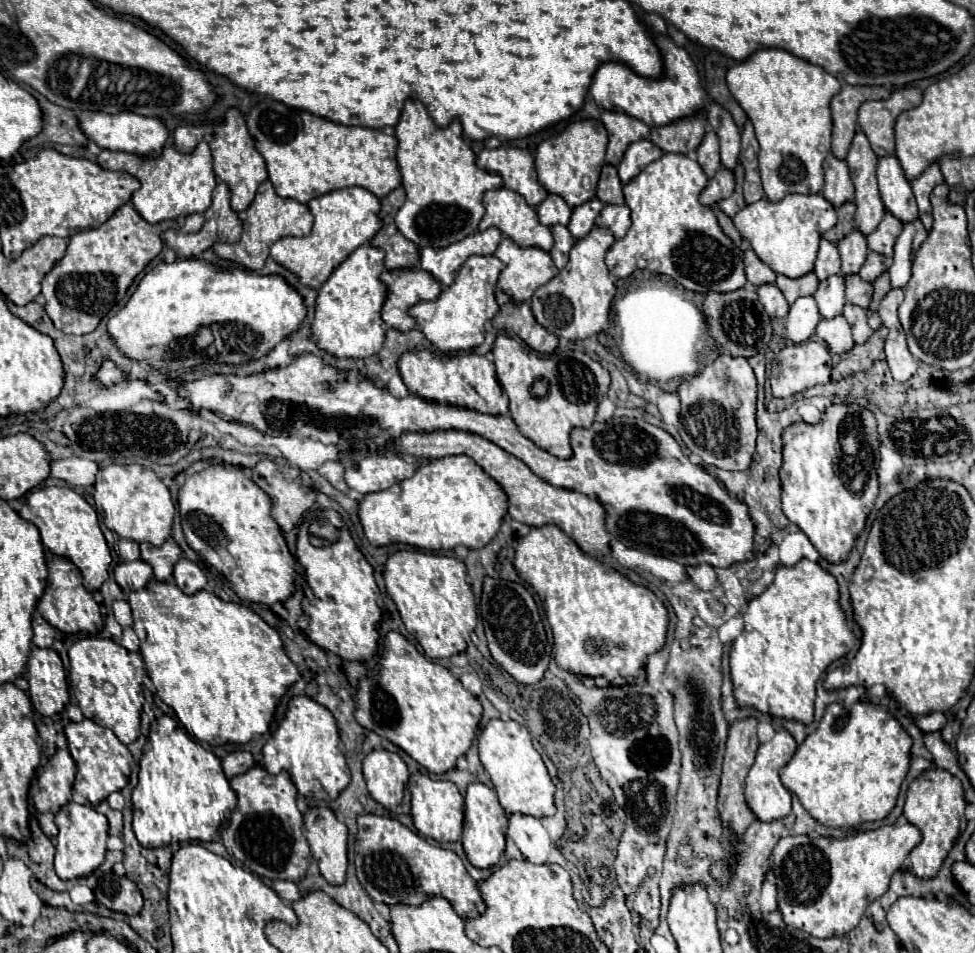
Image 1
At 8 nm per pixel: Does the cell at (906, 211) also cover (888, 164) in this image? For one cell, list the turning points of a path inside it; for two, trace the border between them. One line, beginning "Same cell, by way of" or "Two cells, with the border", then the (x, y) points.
Same cell, by way of (900, 187)

